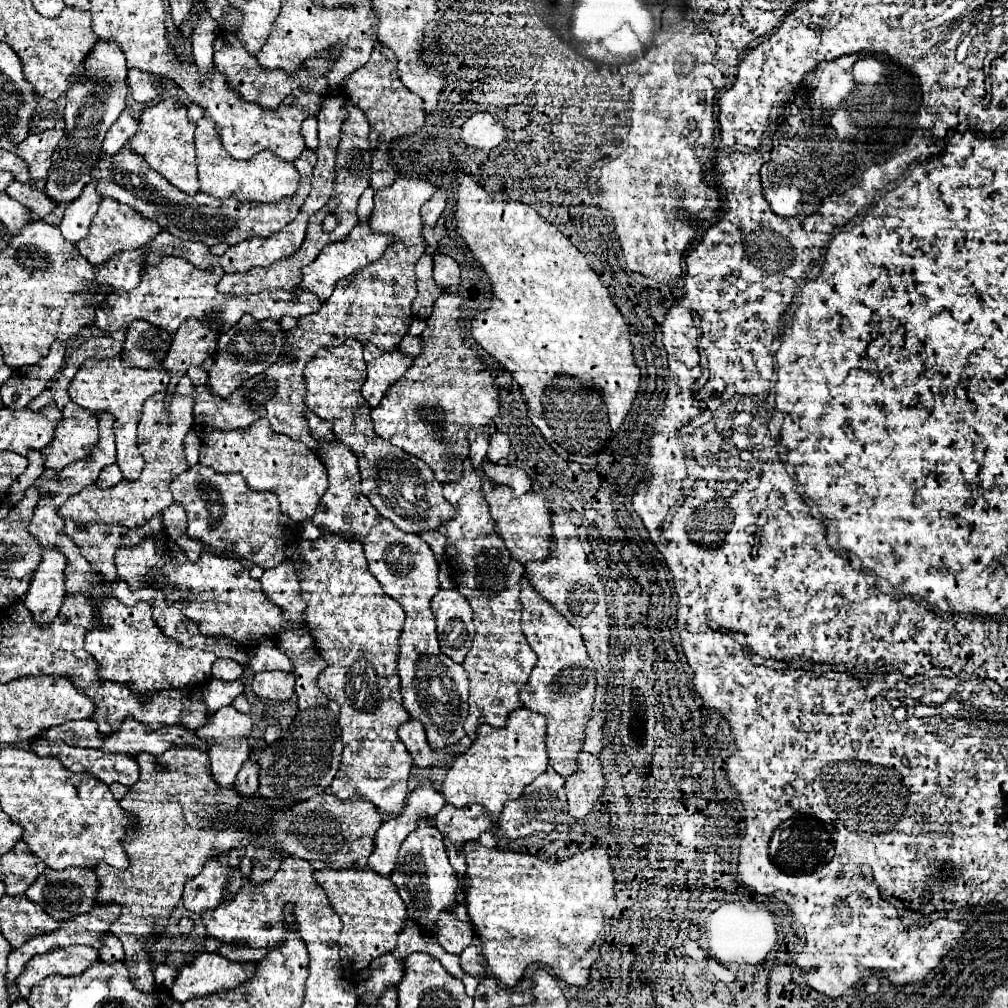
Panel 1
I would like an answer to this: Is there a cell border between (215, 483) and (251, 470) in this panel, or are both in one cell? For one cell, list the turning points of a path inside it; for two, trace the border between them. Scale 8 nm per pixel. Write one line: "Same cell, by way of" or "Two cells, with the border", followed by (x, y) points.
Two cells, with the border (199, 463), (202, 466), (209, 466), (222, 474), (241, 474), (246, 484), (252, 490), (271, 490), (275, 492), (278, 497), (280, 510), (285, 514)

